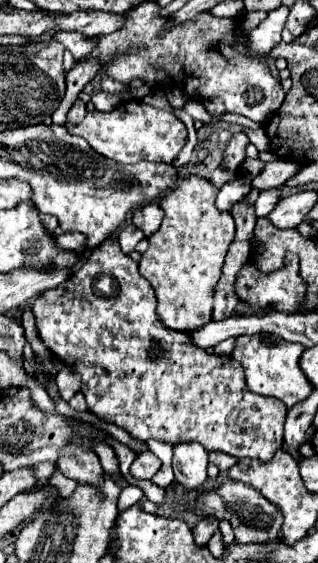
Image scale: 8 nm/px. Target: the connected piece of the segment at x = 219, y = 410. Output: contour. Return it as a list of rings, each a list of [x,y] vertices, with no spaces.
[[[106,240],[96,250],[92,250],[90,256],[86,256],[82,260],[82,264],[72,272],[70,280],[66,280],[64,284],[60,284],[54,290],[46,290],[44,294],[40,294],[34,300],[32,312],[36,316],[36,328],[40,332],[42,342],[46,344],[46,348],[62,364],[66,364],[72,372],[80,374],[82,394],[86,398],[88,410],[94,416],[98,416],[102,422],[116,424],[116,426],[124,428],[130,436],[134,436],[138,440],[160,440],[160,442],[166,442],[166,444],[172,444],[172,446],[182,444],[182,442],[198,442],[208,452],[224,452],[224,454],[230,454],[234,458],[258,458],[262,462],[268,462],[282,448],[282,444],[284,444],[282,426],[284,426],[284,418],[286,418],[286,412],[288,412],[284,408],[284,404],[280,404],[280,400],[274,400],[274,398],[268,398],[268,396],[252,394],[246,386],[244,370],[240,368],[240,364],[236,364],[236,360],[232,360],[232,356],[208,354],[204,348],[196,348],[196,344],[192,344],[192,338],[188,336],[188,332],[184,334],[184,332],[172,332],[172,328],[164,328],[164,324],[160,324],[160,318],[156,316],[156,294],[152,292],[152,286],[148,284],[148,280],[144,280],[144,276],[140,276],[138,262],[134,262],[128,254],[124,254],[120,250],[118,242]]]

